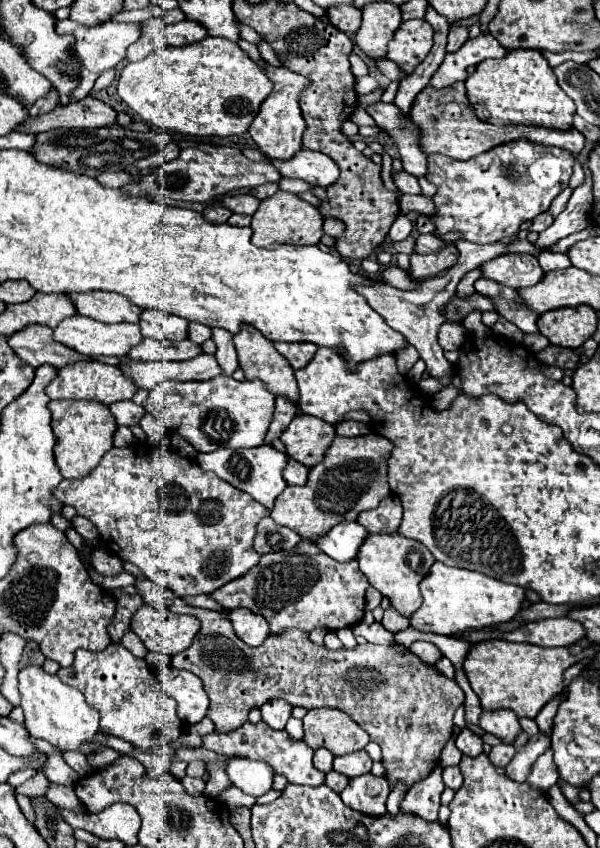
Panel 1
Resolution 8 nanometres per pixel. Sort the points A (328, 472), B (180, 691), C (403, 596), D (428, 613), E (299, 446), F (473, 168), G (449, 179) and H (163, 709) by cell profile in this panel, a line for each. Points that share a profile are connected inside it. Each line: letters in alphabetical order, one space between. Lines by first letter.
A
B
C
D
E
F G
H

